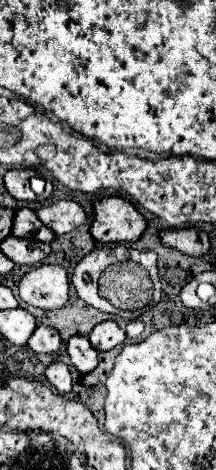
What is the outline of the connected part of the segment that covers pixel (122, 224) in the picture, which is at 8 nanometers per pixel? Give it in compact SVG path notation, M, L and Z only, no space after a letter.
M103 198L95 204L91 236L103 244L137 242L147 230L143 214L125 198Z

